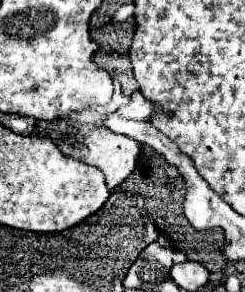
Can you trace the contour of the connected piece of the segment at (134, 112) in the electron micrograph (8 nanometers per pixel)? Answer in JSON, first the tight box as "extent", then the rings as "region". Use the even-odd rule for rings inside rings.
{"extent":[124,91,154,121],"region":[[[136,91],[136,93],[132,93],[132,97],[130,97],[130,103],[124,107],[124,115],[126,115],[126,119],[138,119],[138,121],[148,121],[148,117],[152,115],[152,111],[154,111],[154,107],[152,107],[152,103],[148,103],[144,97],[142,97],[142,93],[140,91]]]}

